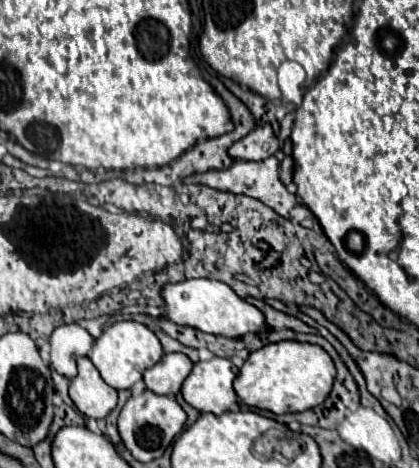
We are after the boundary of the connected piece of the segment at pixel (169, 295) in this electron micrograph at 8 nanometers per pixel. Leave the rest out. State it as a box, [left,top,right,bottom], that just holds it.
[161,279,265,337]

